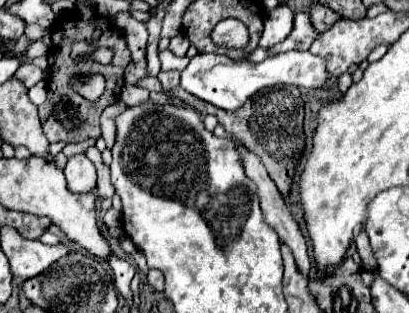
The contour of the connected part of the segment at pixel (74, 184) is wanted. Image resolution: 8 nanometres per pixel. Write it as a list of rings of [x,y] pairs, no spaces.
[[[84,153],[68,157],[64,175],[66,175],[68,187],[74,193],[88,193],[88,191],[94,191],[96,187],[96,169]]]

